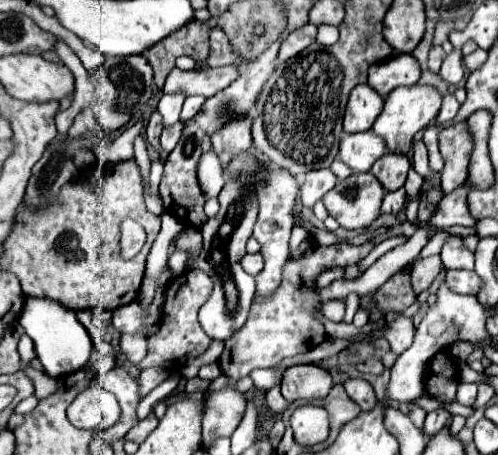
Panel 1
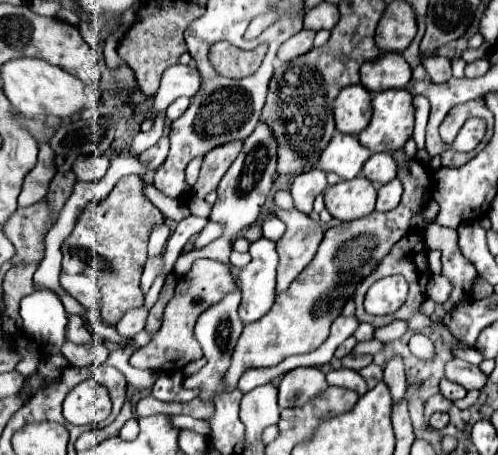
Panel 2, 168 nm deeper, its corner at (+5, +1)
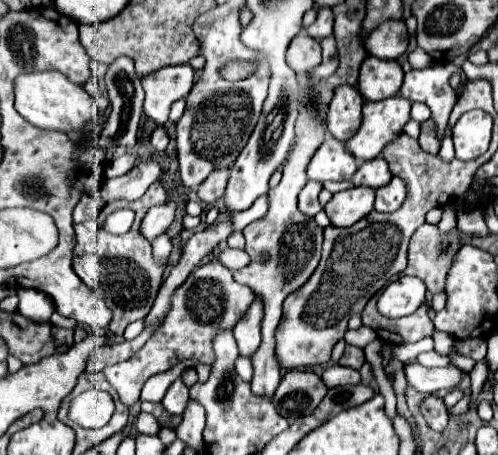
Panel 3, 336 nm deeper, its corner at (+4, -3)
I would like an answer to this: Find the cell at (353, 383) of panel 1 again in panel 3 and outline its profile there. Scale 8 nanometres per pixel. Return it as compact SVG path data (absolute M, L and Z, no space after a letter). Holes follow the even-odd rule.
M332 365L322 373L322 381L326 387L340 387L340 385L356 385L360 383L360 373L350 367Z

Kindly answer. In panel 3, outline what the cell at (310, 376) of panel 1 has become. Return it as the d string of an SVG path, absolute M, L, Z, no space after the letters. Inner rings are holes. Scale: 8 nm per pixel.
M294 369L286 371L286 375L282 377L272 403L282 417L298 419L310 415L324 399L326 391L328 387L316 373Z

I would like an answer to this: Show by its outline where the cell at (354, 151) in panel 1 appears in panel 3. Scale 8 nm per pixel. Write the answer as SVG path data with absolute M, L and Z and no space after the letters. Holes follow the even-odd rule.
M326 137L326 141L318 147L310 165L306 169L308 179L326 183L326 181L344 181L354 175L358 163L354 155L346 149L346 145L334 137Z

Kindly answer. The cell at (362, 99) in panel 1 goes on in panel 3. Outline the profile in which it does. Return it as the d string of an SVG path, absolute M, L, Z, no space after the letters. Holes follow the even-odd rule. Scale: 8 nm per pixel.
M352 85L336 87L334 97L326 111L328 131L340 141L350 139L362 123L362 117L360 117L362 105L364 105L364 99L356 87L352 87Z

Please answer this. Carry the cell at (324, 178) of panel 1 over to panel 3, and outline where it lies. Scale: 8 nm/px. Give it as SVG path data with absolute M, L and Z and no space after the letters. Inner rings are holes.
M308 181L306 187L300 191L298 195L298 207L302 213L306 213L308 217L314 217L318 211L322 211L322 205L318 201L318 193L322 189L322 183L316 181Z

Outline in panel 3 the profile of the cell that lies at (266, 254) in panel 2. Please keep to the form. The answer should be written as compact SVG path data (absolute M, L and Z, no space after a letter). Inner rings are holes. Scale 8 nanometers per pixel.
M256 299L246 315L234 327L234 339L238 343L238 351L242 357L252 357L260 347L260 321L262 321L262 303Z

